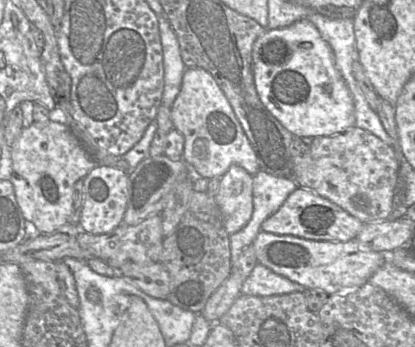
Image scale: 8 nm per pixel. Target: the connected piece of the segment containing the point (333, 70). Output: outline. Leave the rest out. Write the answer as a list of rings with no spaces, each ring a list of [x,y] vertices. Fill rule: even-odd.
[[[302,19],[287,27],[266,29],[265,32],[257,38],[253,45],[252,58],[254,83],[261,102],[273,114],[273,116],[275,116],[280,123],[294,135],[294,137],[333,136],[355,126],[355,112],[352,95],[345,80],[335,65],[334,56],[330,47],[321,37],[319,31],[311,21]]]

